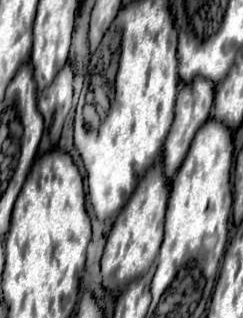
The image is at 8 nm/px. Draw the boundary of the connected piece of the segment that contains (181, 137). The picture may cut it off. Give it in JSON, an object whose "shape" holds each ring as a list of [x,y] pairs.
{"shape":[[[200,78],[200,82],[190,82],[190,84],[182,84],[176,96],[176,114],[174,114],[174,122],[172,128],[168,132],[166,144],[164,144],[164,174],[168,180],[174,178],[174,174],[178,172],[180,164],[184,162],[188,148],[196,136],[196,132],[200,130],[200,126],[208,120],[210,110],[212,110],[212,102],[214,102],[214,86],[212,82]]]}

